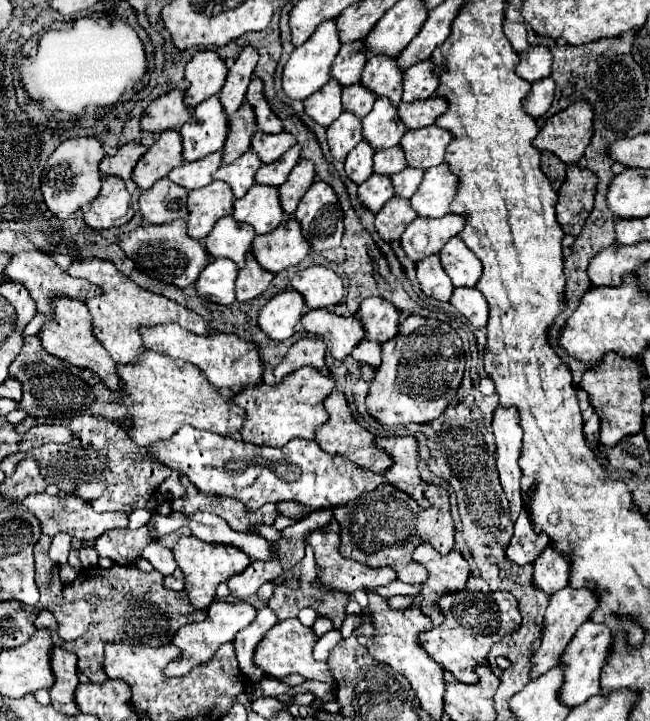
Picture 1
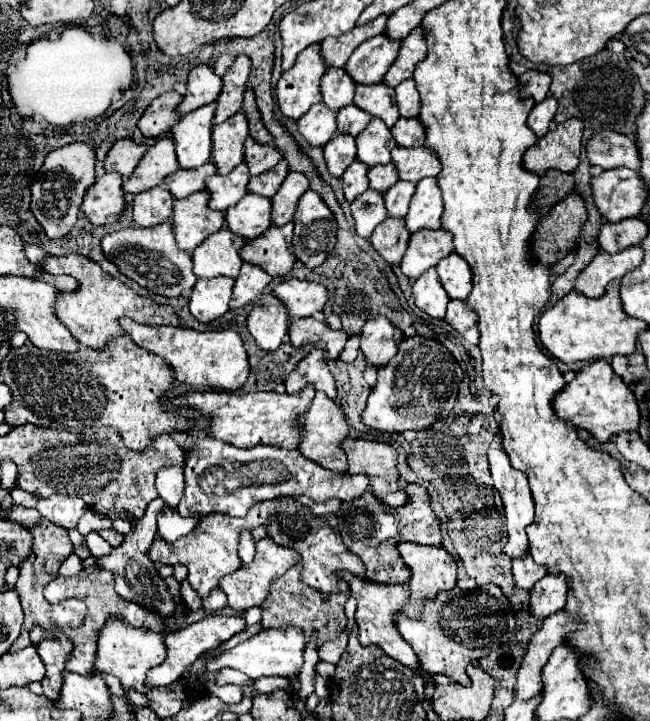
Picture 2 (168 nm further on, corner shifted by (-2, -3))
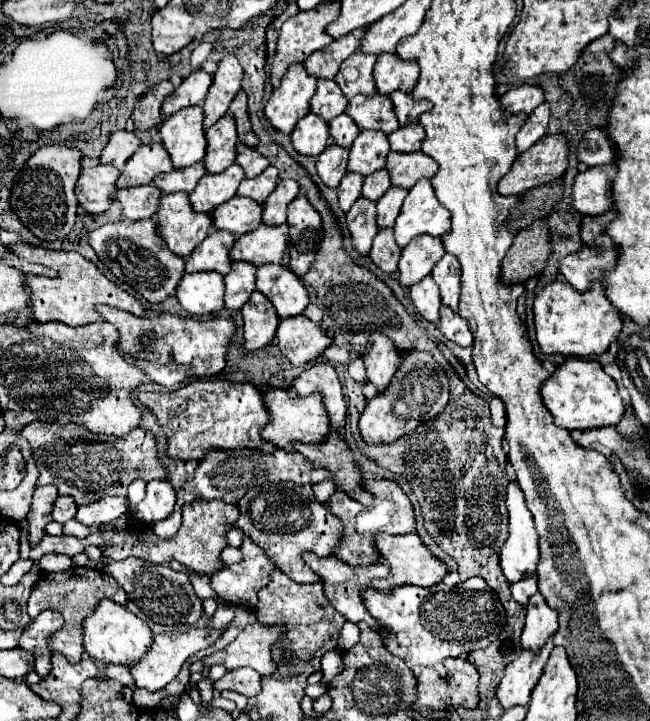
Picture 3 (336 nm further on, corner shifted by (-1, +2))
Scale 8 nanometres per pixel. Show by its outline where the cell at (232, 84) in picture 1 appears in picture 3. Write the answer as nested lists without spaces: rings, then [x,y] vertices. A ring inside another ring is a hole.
[[[229,57],[219,61],[219,69],[213,75],[211,91],[207,93],[203,101],[203,113],[205,113],[205,129],[209,129],[217,119],[221,119],[237,95],[243,79],[243,69],[237,61],[237,57]]]

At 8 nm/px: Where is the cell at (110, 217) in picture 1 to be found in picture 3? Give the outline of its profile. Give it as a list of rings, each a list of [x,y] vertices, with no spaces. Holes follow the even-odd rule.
[[[109,165],[83,169],[75,187],[79,205],[91,215],[105,213],[111,207],[113,193],[117,191],[115,187],[117,177],[119,177],[119,169]]]

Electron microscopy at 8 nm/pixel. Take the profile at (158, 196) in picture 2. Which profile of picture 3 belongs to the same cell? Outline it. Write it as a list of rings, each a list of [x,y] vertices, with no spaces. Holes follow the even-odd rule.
[[[155,185],[145,187],[131,187],[117,193],[117,199],[123,205],[123,217],[129,221],[151,219],[157,213],[161,191]]]

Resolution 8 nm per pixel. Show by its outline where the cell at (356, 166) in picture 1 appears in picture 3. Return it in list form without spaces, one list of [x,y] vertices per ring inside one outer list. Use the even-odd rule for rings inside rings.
[[[347,173],[341,179],[337,191],[339,191],[339,205],[345,213],[349,211],[353,201],[361,195],[361,185],[363,185],[363,177],[359,173]]]

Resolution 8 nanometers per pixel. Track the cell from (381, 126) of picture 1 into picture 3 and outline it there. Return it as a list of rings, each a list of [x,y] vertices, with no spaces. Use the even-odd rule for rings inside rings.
[[[373,129],[361,131],[353,141],[353,147],[349,149],[347,171],[361,173],[363,177],[371,175],[385,167],[387,153],[389,153],[389,141],[385,133]]]

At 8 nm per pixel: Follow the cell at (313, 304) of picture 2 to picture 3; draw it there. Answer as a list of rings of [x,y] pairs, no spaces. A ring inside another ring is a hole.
[[[261,265],[257,269],[257,291],[275,305],[281,319],[301,315],[311,303],[303,281],[281,265]]]

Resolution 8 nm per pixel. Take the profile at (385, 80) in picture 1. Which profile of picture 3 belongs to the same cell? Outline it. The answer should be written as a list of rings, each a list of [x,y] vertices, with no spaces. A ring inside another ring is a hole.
[[[355,95],[349,99],[345,113],[359,125],[359,129],[377,129],[389,135],[399,127],[389,95]]]

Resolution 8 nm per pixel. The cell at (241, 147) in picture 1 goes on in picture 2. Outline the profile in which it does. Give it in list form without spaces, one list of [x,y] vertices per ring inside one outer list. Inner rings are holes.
[[[242,112],[234,114],[212,128],[212,162],[218,174],[230,174],[244,160],[244,140],[248,138],[248,122]]]

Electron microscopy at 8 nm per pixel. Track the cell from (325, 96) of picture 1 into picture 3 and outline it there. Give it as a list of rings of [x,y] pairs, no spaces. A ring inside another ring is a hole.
[[[315,113],[301,117],[291,133],[293,147],[303,155],[319,155],[329,143],[329,125]]]

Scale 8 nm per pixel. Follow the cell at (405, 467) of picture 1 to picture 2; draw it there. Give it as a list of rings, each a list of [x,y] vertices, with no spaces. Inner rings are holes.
[[[346,438],[340,446],[348,456],[346,474],[366,474],[370,478],[370,492],[382,504],[398,508],[408,502],[408,494],[398,488],[396,450],[390,444]]]

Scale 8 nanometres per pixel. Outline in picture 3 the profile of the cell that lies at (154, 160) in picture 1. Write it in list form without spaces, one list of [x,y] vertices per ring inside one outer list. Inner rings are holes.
[[[161,143],[141,145],[141,149],[137,149],[135,155],[125,163],[123,173],[117,179],[117,187],[127,189],[127,187],[147,185],[153,181],[155,175],[171,169],[173,169],[173,163]]]

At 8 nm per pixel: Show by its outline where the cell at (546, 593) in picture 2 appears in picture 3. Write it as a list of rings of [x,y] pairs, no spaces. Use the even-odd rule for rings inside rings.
[[[541,593],[529,597],[527,619],[521,635],[525,649],[539,649],[551,633],[557,631],[557,609],[551,609]]]

